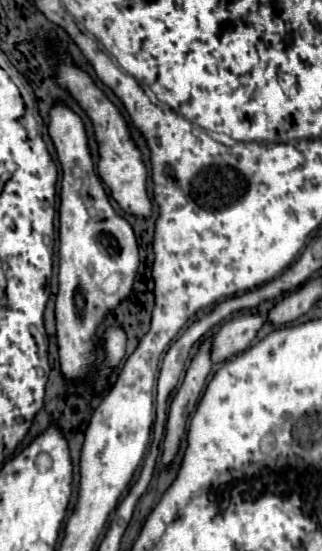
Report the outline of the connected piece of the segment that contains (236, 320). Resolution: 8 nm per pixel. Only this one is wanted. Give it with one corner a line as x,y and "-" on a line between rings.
240,314
224,322
214,340
212,362
224,362
248,348
264,322
266,318
260,314

